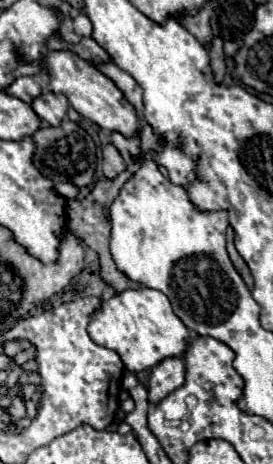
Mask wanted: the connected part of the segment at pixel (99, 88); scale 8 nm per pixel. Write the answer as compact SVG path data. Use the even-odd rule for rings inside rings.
M50 52L48 74L50 74L50 86L48 88L52 92L64 94L70 100L72 108L80 116L92 120L94 124L98 124L104 130L120 132L126 138L132 138L140 132L142 126L140 126L140 120L136 116L134 106L124 98L120 88L108 76L104 76L92 62L86 62L72 52Z

